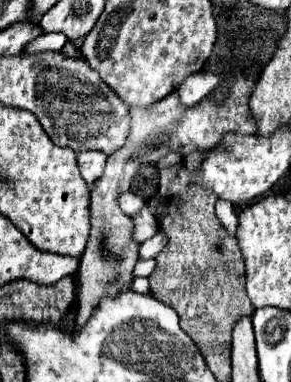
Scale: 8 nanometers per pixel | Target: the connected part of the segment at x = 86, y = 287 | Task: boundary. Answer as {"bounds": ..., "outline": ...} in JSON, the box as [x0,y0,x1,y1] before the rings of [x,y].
{"bounds":[77,69,259,327],"outline":[[[255,69],[239,71],[235,75],[235,83],[231,85],[231,97],[221,107],[209,101],[207,97],[195,107],[181,107],[179,95],[173,91],[171,95],[163,97],[159,103],[153,103],[147,109],[143,107],[129,109],[131,129],[127,135],[127,143],[123,145],[123,149],[107,157],[105,173],[97,181],[95,191],[91,195],[91,241],[85,247],[81,255],[81,265],[79,265],[79,311],[77,311],[79,327],[83,327],[89,315],[95,311],[101,297],[107,297],[107,295],[115,297],[131,285],[133,267],[139,261],[139,253],[137,253],[139,245],[131,239],[133,221],[119,209],[119,203],[117,203],[119,191],[125,191],[131,187],[135,173],[141,167],[157,163],[169,151],[177,151],[181,155],[187,155],[191,151],[209,151],[211,147],[217,147],[223,135],[227,133],[253,135],[255,121],[249,113],[247,101],[255,89],[257,79],[259,75],[255,73]]]}

